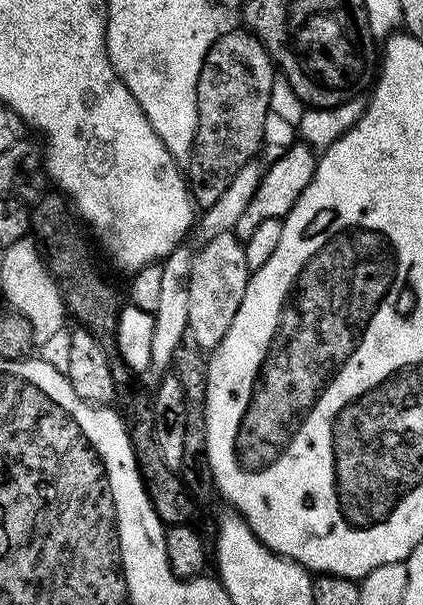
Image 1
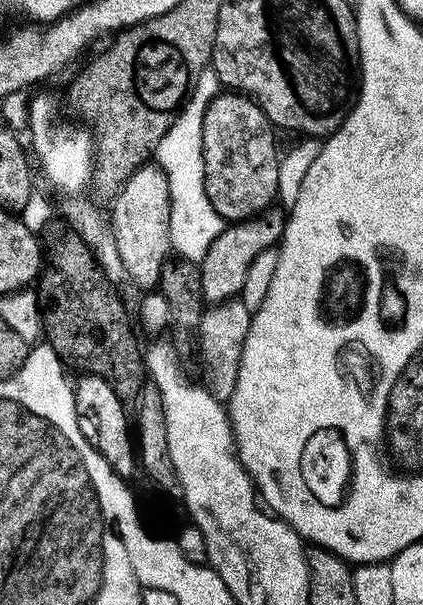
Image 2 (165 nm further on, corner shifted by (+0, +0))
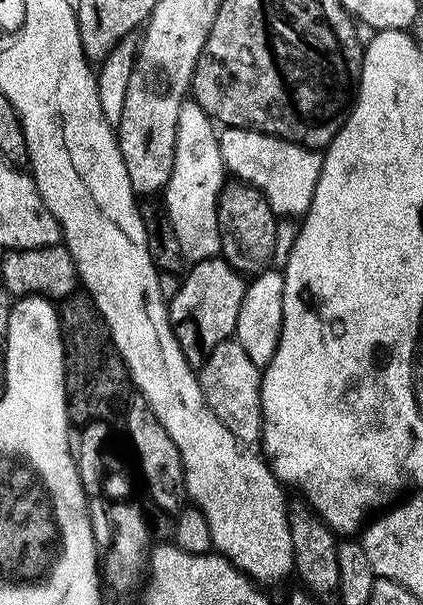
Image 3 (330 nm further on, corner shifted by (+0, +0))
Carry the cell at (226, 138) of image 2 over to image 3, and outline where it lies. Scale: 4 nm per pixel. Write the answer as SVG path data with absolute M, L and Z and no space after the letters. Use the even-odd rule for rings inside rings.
M225 183L220 189L216 213L220 231L219 255L223 260L236 272L248 278L255 276L258 272L269 271L273 267L278 217L261 192L248 184Z

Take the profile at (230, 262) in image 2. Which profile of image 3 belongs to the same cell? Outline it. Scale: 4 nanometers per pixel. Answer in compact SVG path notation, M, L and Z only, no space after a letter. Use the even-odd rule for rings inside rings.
M223 258L197 260L187 269L186 275L180 280L176 296L168 304L168 318L189 364L203 364L211 348L235 333L238 306L242 302L245 287L245 277L232 269Z

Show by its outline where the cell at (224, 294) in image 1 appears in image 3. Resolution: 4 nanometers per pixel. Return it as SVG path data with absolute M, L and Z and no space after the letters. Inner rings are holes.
M229 338L214 346L205 355L203 364L198 368L200 389L208 409L225 424L236 439L245 446L255 445L260 439L264 425L262 404L260 402L261 365L250 362L246 350L242 350L235 338Z

